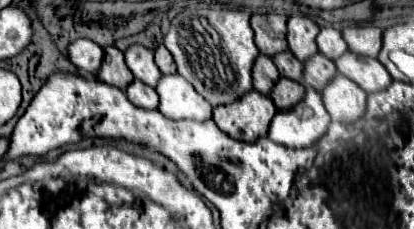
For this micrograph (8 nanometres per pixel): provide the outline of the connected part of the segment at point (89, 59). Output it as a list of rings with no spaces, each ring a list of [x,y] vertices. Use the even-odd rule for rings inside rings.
[[[77,39],[67,47],[67,57],[81,73],[97,73],[103,61],[103,49],[93,45],[93,41]]]

